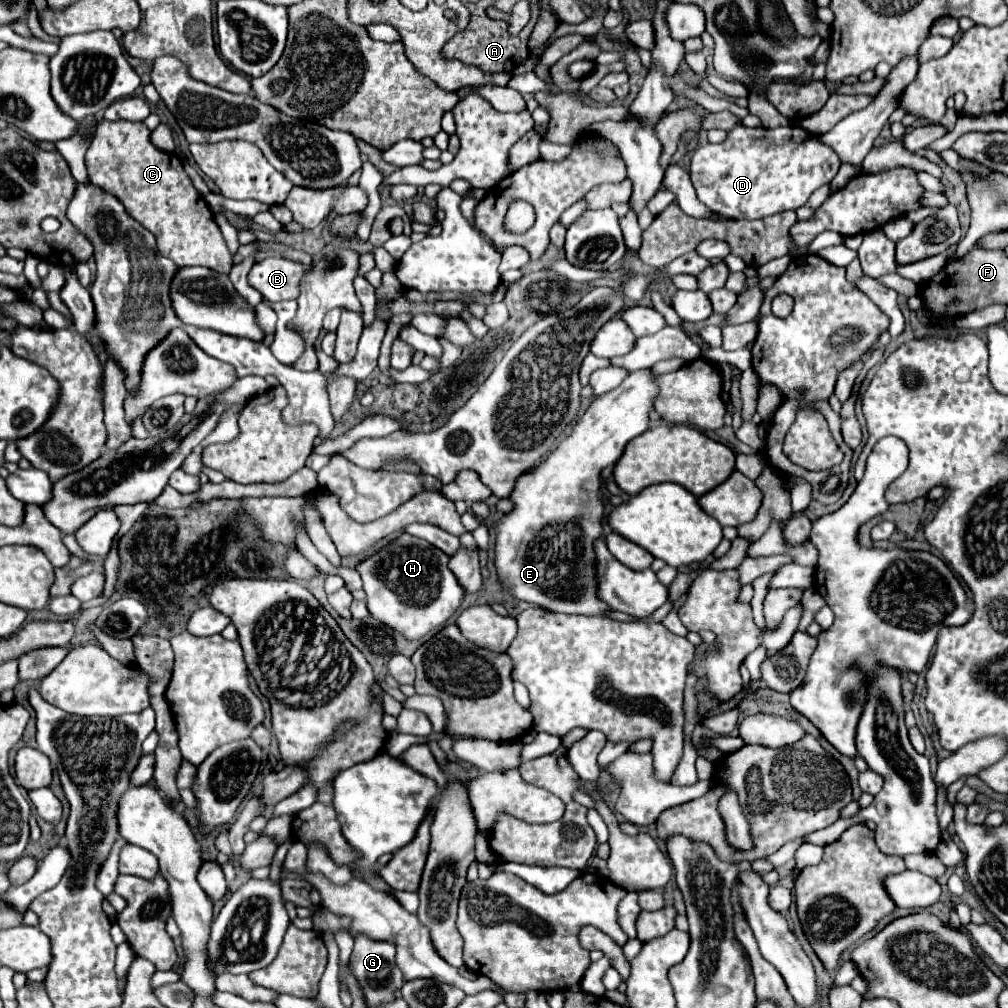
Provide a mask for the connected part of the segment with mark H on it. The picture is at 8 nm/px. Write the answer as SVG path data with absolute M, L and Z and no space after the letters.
M408 532L356 564L364 582L368 612L408 640L418 640L442 626L462 604L464 592L448 568L448 556Z

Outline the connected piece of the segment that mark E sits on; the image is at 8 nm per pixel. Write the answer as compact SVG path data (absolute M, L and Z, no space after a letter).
M648 370L630 372L630 376L612 392L598 396L584 416L576 422L574 430L558 444L558 448L536 468L522 474L510 494L514 508L506 512L496 526L494 566L498 580L508 592L522 602L536 604L550 612L586 614L608 618L612 612L602 600L598 600L598 580L594 576L594 540L602 538L604 530L604 500L600 494L600 472L606 466L614 466L622 456L626 444L646 432L648 412L654 408L658 386Z

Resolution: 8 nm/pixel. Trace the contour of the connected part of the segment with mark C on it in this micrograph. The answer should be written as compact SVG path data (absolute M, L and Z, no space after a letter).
M100 120L92 144L86 150L86 168L88 168L88 178L96 186L116 196L124 204L126 212L156 236L158 250L162 256L174 260L178 266L208 266L222 274L230 272L232 254L226 246L226 240L218 224L214 222L214 214L192 186L188 174L182 168L180 158L174 152L158 150L150 142L150 130L146 128L146 124L130 122L130 120Z

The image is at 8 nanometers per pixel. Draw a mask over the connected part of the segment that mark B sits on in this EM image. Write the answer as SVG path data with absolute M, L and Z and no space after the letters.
M268 256L254 264L248 274L248 282L270 302L296 300L300 294L300 280L310 272L310 268L310 264L282 256Z

